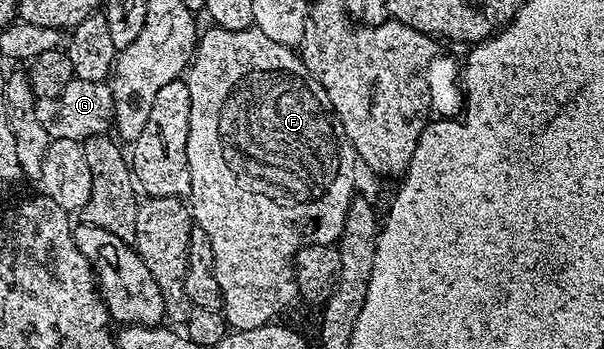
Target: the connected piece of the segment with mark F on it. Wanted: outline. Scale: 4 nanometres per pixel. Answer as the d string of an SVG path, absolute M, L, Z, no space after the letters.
M210 26L210 31L200 36L197 46L193 53L193 58L187 68L187 82L189 92L191 93L191 129L187 129L187 165L191 169L191 193L187 196L188 202L191 204L193 212L193 222L196 226L203 229L203 233L207 233L207 237L211 237L211 249L213 250L213 264L215 265L215 279L219 281L221 289L221 302L223 304L223 314L225 322L233 331L246 331L247 329L255 329L256 327L264 327L272 324L273 319L280 313L284 307L289 307L298 298L297 282L293 276L293 262L299 253L299 249L303 249L307 245L327 245L328 243L336 244L343 233L343 225L347 221L347 209L350 201L353 200L357 183L357 167L359 168L359 160L357 151L351 145L351 141L347 137L347 133L343 129L343 125L339 121L339 117L335 113L335 109L331 105L331 101L327 97L327 93L323 89L323 85L319 85L319 81L315 81L315 77L307 69L307 65L302 61L300 54L292 47L284 47L279 45L279 41L271 41L271 37L267 37L267 33L257 30L256 26L249 26L242 31L232 31L231 29L221 28L219 26Z

